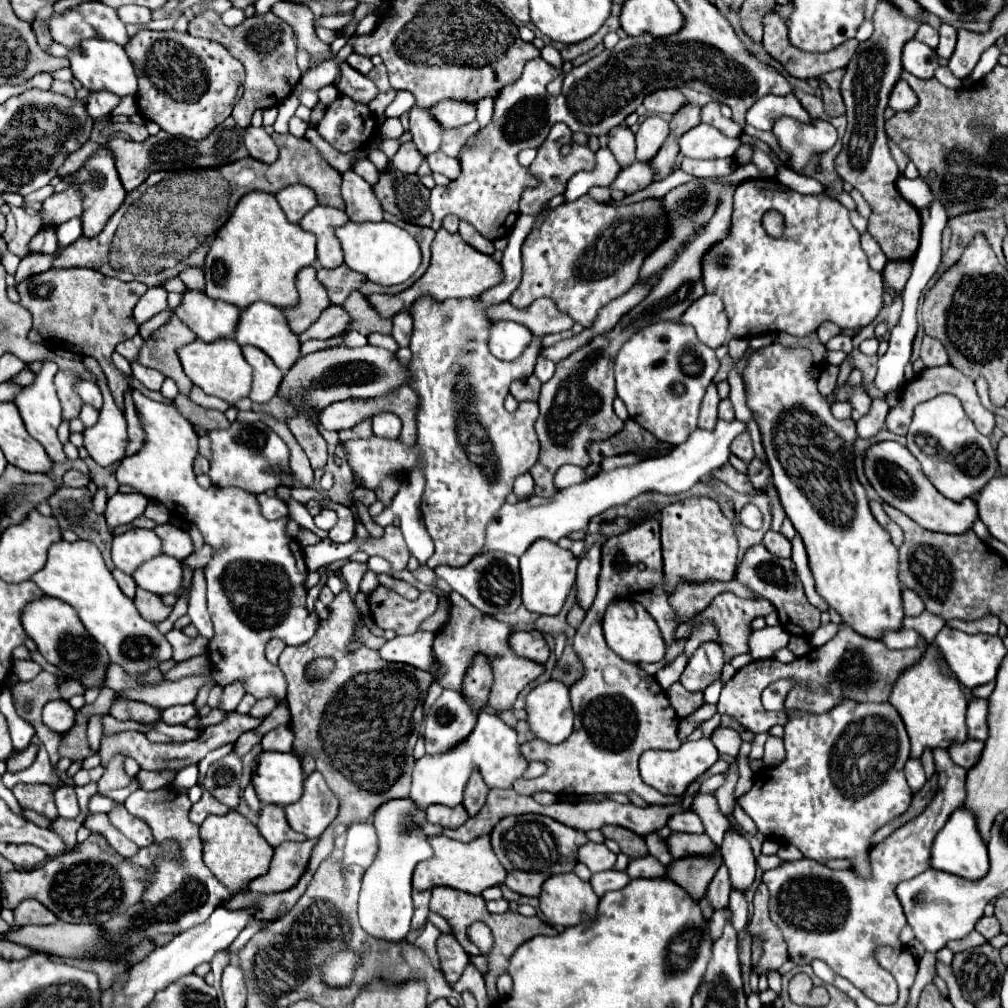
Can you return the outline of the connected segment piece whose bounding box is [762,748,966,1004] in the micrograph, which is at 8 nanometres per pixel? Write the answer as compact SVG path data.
M936 748L932 754L936 774L940 776L940 788L936 788L932 804L924 808L918 818L906 822L870 850L870 878L856 876L852 870L832 870L808 858L784 862L780 868L764 872L762 878L770 892L770 918L776 920L782 930L790 960L796 966L824 960L836 974L850 980L876 1004L894 1004L898 1000L894 976L874 960L876 946L900 946L898 934L906 926L906 916L896 896L896 884L930 868L930 850L936 832L944 828L948 816L960 808L966 798L966 770L950 760L948 750Z

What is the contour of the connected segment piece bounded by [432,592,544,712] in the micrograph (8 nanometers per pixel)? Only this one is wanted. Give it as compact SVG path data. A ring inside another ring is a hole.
M450 592L448 602L450 602L450 618L442 626L442 630L436 634L434 644L432 644L436 662L440 664L440 674L436 674L434 680L442 688L458 690L458 686L462 686L462 678L464 678L468 666L472 664L474 656L484 654L494 672L494 682L492 682L492 690L490 690L490 708L496 712L512 708L518 692L526 684L534 682L544 672L544 666L518 656L510 648L510 640L506 636L506 624L498 622L492 616L484 616L482 612L476 612L476 608L472 608L472 604L468 604L468 600L464 600L456 592Z

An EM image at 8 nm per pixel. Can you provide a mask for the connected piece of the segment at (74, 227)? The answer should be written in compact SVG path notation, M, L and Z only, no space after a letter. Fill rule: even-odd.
M72 218L64 224L58 226L56 230L56 238L58 238L58 246L66 248L70 246L74 240L78 240L82 236L82 224L80 224L80 218Z

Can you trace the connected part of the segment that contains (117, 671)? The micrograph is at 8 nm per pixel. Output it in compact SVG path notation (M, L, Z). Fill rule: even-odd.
M108 664L108 676L104 678L104 686L114 690L114 692L120 692L120 690L126 690L126 688L136 688L138 684L138 678L132 678L124 672L124 668L120 668L118 664Z

